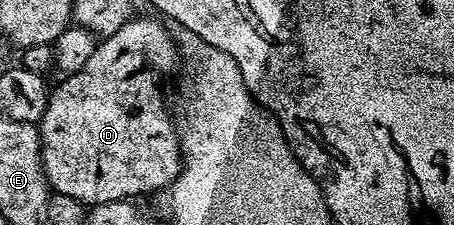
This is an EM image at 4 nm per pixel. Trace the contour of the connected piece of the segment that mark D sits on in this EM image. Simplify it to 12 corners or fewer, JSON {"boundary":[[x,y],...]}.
{"boundary":[[132,17],[48,93],[48,187],[90,208],[181,169],[163,78],[181,59]]}

